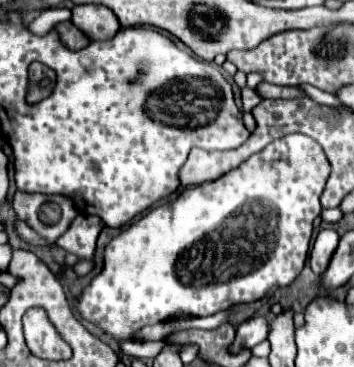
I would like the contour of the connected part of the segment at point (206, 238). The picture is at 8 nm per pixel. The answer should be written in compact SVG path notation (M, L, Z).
M288 134L284 138L270 142L262 152L252 154L244 164L240 164L236 170L228 172L226 176L222 176L214 182L208 182L208 184L186 188L174 202L150 210L146 216L142 216L138 222L134 222L128 230L124 230L116 238L112 238L112 242L106 246L106 252L104 252L104 270L92 280L92 284L84 290L84 294L76 302L82 318L98 324L104 332L108 332L116 340L132 340L134 334L146 324L164 322L166 318L182 314L182 312L192 314L192 316L212 316L212 314L226 310L234 304L260 300L264 296L264 292L268 292L274 286L278 286L278 288L288 286L300 274L300 270L304 266L310 236L312 236L312 220L322 210L320 194L326 186L328 176L330 176L330 162L328 162L324 150L320 148L320 144L316 144L310 136L304 136L304 134Z

